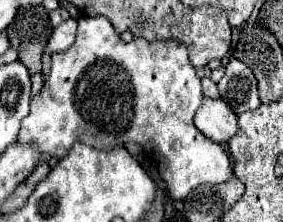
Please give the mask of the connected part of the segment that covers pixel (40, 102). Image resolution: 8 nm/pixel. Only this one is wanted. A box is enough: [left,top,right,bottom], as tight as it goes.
[19,17,233,201]

